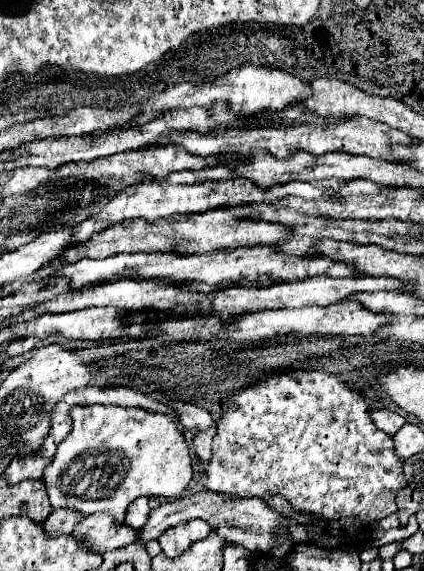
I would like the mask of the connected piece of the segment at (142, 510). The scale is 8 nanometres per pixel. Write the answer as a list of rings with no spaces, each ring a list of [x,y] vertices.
[[[147,497],[135,499],[135,501],[129,505],[129,509],[127,509],[125,525],[127,525],[127,527],[133,527],[133,529],[143,527],[143,525],[145,525],[145,519],[149,517],[149,511],[151,511],[151,507],[149,507]]]

